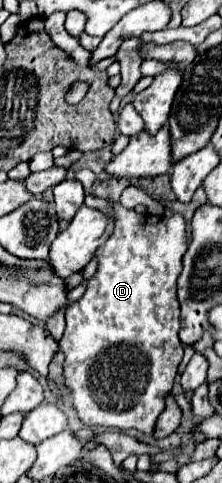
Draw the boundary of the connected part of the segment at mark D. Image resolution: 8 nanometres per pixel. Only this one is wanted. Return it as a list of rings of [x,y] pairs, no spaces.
[[[112,202],[112,210],[116,214],[116,228],[106,244],[96,250],[98,272],[88,280],[84,296],[66,308],[66,330],[60,340],[60,350],[66,354],[64,378],[72,390],[72,402],[78,418],[84,424],[122,430],[134,428],[152,436],[156,420],[164,410],[164,398],[170,394],[182,362],[176,278],[182,272],[182,256],[188,246],[186,222],[180,214],[136,214],[116,202]]]

